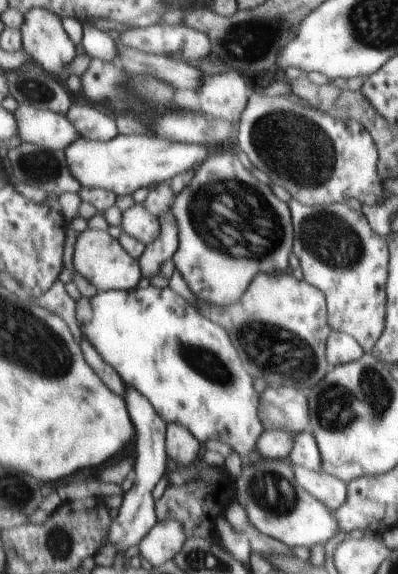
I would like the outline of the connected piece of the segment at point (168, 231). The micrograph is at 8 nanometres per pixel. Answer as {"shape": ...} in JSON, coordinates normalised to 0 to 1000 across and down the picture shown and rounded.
{"shape":[[[432,364],[417,369],[417,376],[402,376],[399,385],[407,387],[402,415],[372,425],[362,443],[349,449],[357,484],[372,484],[372,488],[384,479],[402,481],[402,465],[420,453],[435,453],[452,423],[447,383]]]}

